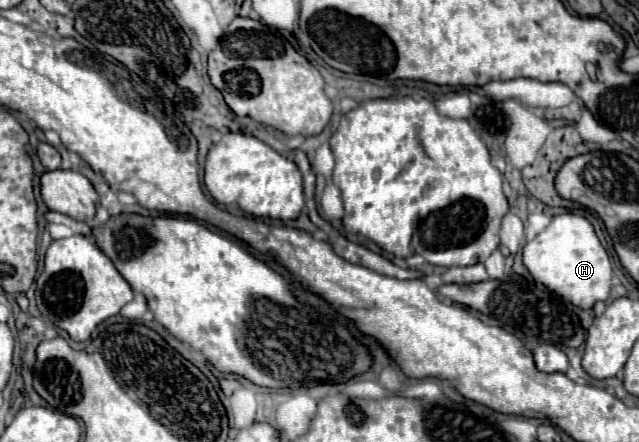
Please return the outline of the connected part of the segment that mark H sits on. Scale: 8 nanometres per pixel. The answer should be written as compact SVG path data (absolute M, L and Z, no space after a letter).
M563 213L553 217L533 241L523 247L523 265L529 269L535 281L561 295L565 301L581 309L591 309L597 301L607 301L611 291L611 261L603 249L593 225L575 213Z

